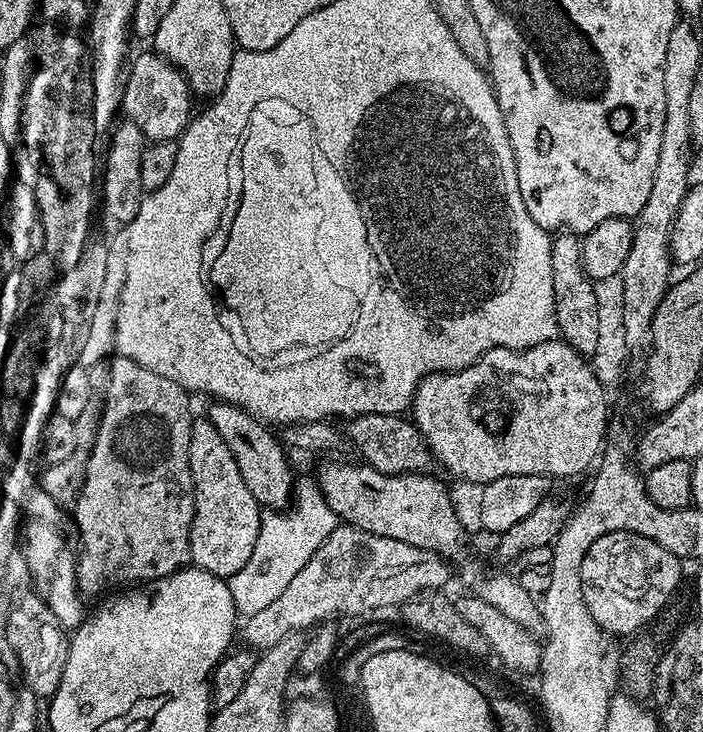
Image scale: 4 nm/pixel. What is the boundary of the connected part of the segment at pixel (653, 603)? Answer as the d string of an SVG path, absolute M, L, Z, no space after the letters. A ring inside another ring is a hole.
M611 532L598 538L598 542L590 546L586 558L582 558L580 571L580 589L594 622L605 633L613 632L616 636L628 638L639 633L639 628L650 623L667 606L668 599L679 590L679 564L682 564L681 557L670 554L670 550L658 546L658 542L633 532Z

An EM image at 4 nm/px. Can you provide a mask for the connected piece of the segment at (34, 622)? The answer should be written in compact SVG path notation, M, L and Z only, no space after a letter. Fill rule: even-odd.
M24 594L13 603L8 611L7 620L3 621L2 634L10 642L14 654L20 663L20 675L24 677L28 689L38 698L50 698L62 682L62 670L66 670L69 633L54 618L50 606L43 595Z

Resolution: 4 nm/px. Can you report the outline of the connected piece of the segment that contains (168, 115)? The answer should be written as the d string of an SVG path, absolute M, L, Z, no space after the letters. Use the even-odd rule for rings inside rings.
M149 50L142 53L137 60L135 57L131 61L122 116L127 123L142 130L145 141L175 141L188 127L194 112L188 96L190 97L190 89L184 80L184 75L177 72L163 56Z

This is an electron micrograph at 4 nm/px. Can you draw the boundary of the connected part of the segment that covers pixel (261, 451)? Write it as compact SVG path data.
M212 402L206 412L206 419L212 423L214 430L218 430L218 434L222 434L222 442L226 442L230 454L234 454L238 471L261 509L287 509L294 499L294 475L292 476L292 468L288 465L289 453L281 437L275 436L271 432L273 429L263 419L257 418L249 409L241 408L238 404Z

